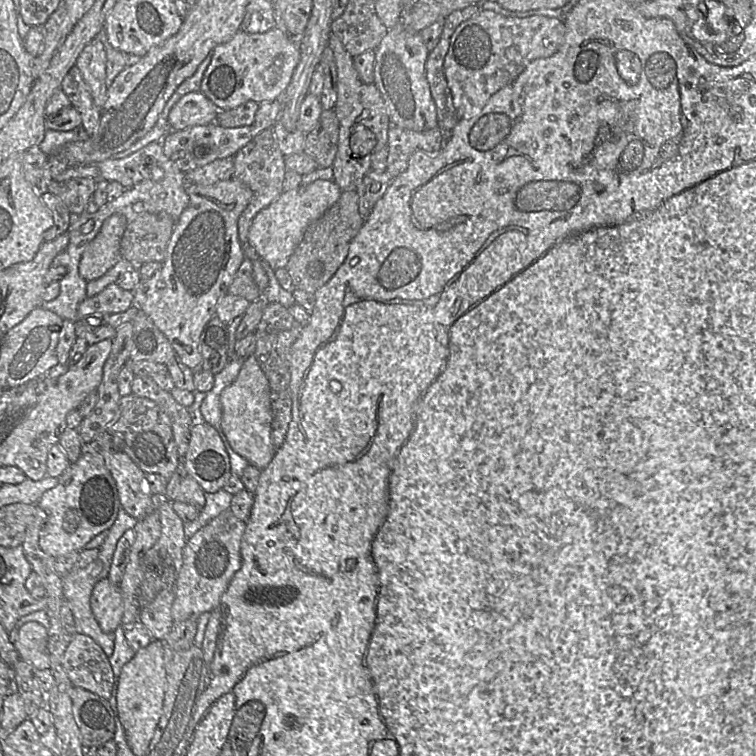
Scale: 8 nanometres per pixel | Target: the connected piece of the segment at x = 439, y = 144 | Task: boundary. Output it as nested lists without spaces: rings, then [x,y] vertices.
[[[392,125],[388,130],[385,172],[390,177],[398,176],[407,169],[414,152],[437,152],[447,144],[449,138],[450,134],[443,133],[439,127],[427,131],[413,131]]]

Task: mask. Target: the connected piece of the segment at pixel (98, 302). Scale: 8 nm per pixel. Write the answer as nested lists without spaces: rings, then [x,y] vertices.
[[[116,283],[106,286],[93,297],[86,297],[78,307],[78,320],[95,313],[117,314],[133,306],[131,291],[120,288]]]

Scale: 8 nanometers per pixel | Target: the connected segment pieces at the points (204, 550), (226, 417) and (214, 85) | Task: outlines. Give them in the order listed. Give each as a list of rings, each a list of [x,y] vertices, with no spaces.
[[[228,509],[188,539],[183,552],[182,566],[175,583],[175,599],[172,606],[175,621],[196,620],[201,614],[210,613],[219,606],[223,593],[241,567],[241,540],[245,528],[246,522],[236,518]]]
[[[253,356],[246,358],[239,374],[220,396],[221,427],[234,451],[259,470],[265,469],[277,448],[272,440],[270,386],[266,375]]]
[[[273,28],[264,33],[239,31],[212,52],[199,91],[220,111],[247,101],[258,103],[281,99],[300,60],[299,38]]]

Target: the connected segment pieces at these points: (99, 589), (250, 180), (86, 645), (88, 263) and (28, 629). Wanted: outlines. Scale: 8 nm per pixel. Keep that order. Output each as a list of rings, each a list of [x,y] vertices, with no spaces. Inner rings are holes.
[[[108,578],[101,579],[93,587],[90,606],[104,632],[113,633],[122,626],[123,600],[118,586]]]
[[[265,129],[257,134],[250,142],[233,155],[234,171],[231,179],[239,180],[246,184],[253,192],[253,198],[238,220],[239,239],[248,245],[248,231],[256,214],[269,206],[283,191],[283,181],[286,172],[285,155],[280,150],[272,129]]]
[[[77,633],[63,654],[62,665],[67,680],[74,687],[105,699],[115,696],[117,677],[109,657],[91,637]]]
[[[113,214],[103,222],[81,256],[78,272],[84,280],[102,277],[122,258],[120,244],[126,226],[127,219],[122,214]]]
[[[27,622],[18,632],[14,646],[22,660],[37,669],[49,669],[51,661],[47,649],[48,629],[38,622]]]

